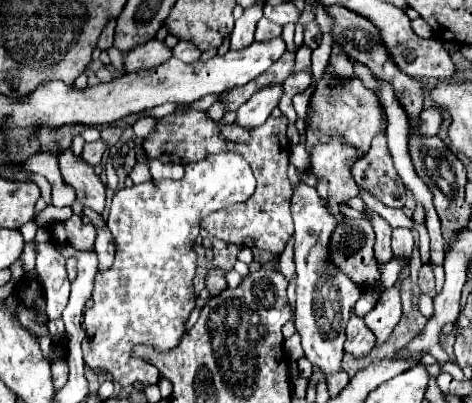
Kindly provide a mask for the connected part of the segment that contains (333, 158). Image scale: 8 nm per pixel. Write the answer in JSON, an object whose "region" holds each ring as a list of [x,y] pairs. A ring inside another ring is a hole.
{"region":[[[336,136],[328,142],[316,142],[310,156],[310,172],[318,178],[318,196],[326,202],[330,214],[336,216],[336,220],[342,220],[344,214],[340,212],[340,206],[346,206],[354,196],[358,196],[358,186],[350,174],[352,166],[348,164],[358,158],[358,150]]]}

